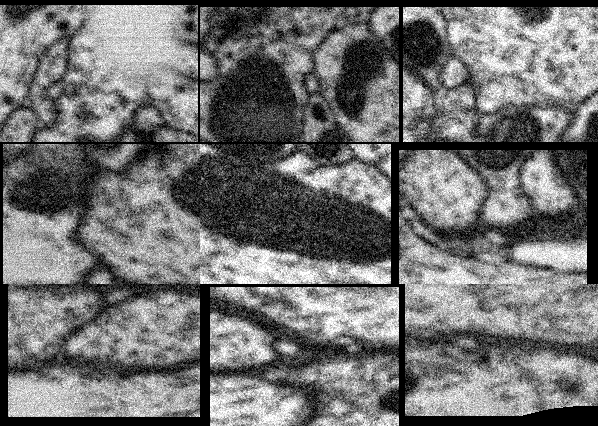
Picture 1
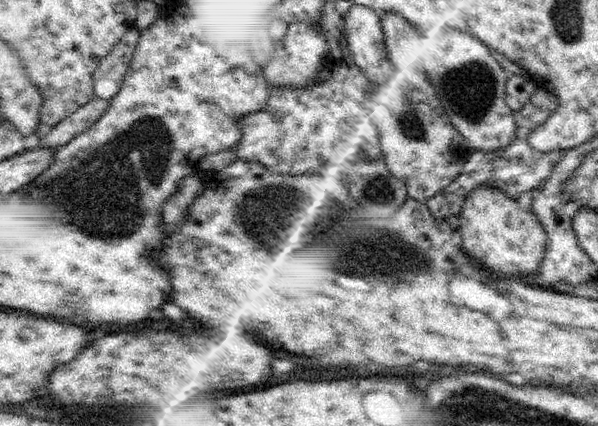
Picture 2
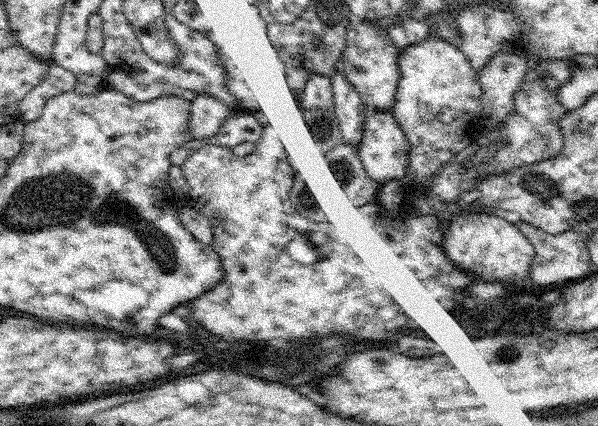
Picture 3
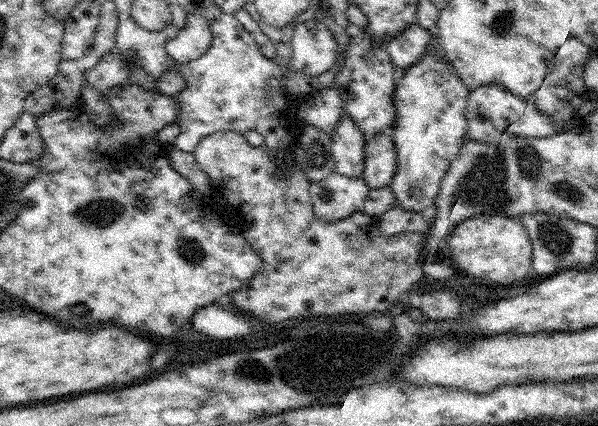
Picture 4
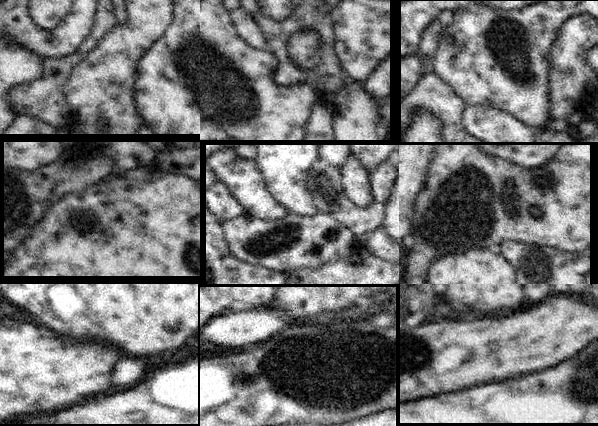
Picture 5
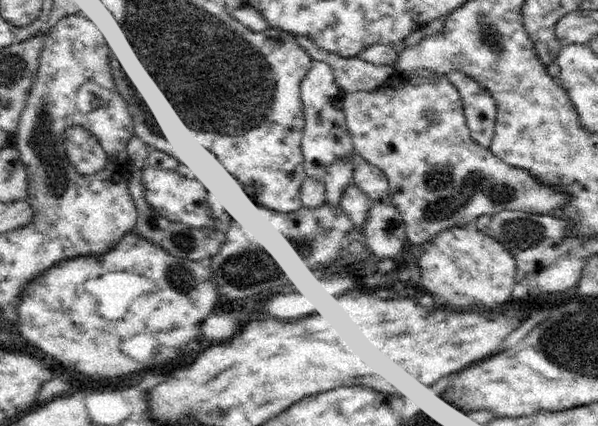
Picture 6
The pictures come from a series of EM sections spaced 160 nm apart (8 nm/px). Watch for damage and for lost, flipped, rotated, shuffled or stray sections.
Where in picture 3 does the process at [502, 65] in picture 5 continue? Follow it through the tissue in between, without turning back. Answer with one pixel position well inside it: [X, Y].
[572, 0]

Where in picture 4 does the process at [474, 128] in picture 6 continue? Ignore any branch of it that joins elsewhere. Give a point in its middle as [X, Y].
[498, 118]

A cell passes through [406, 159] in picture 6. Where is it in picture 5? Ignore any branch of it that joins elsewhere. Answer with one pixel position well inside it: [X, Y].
[470, 201]

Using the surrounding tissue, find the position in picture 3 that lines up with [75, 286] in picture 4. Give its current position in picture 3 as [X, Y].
[61, 297]

